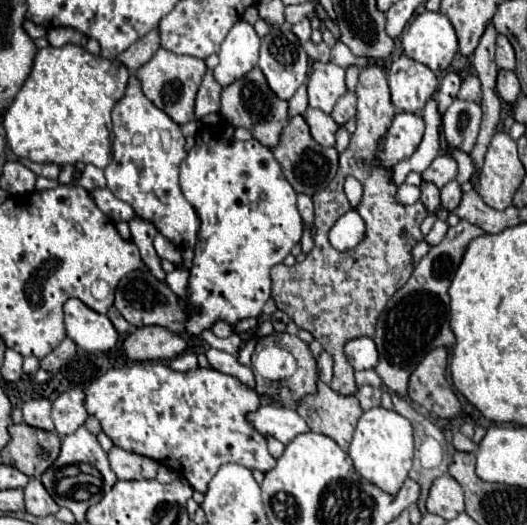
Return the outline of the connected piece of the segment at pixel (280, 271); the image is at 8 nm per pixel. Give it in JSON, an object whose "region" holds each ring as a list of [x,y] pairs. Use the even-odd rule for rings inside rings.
{"region":[[[369,64],[359,74],[357,84],[357,130],[351,136],[351,144],[339,156],[339,170],[327,190],[313,194],[315,202],[315,248],[307,254],[301,264],[285,266],[277,264],[271,270],[273,292],[277,308],[289,314],[289,318],[301,328],[313,334],[317,342],[333,356],[335,376],[331,390],[343,396],[353,396],[357,392],[355,376],[351,364],[345,360],[343,344],[351,338],[373,336],[379,314],[385,310],[387,300],[409,280],[413,272],[411,248],[423,240],[419,224],[425,220],[427,210],[421,202],[413,206],[401,206],[395,202],[393,184],[389,184],[387,168],[379,166],[377,144],[387,132],[395,108],[391,104],[389,86],[385,70],[377,64]],[[347,176],[355,176],[363,184],[363,198],[357,206],[359,216],[367,224],[367,238],[347,252],[339,252],[329,242],[329,228],[351,210],[351,204],[345,196],[343,184]],[[401,230],[407,230],[407,236],[401,236]]]}

